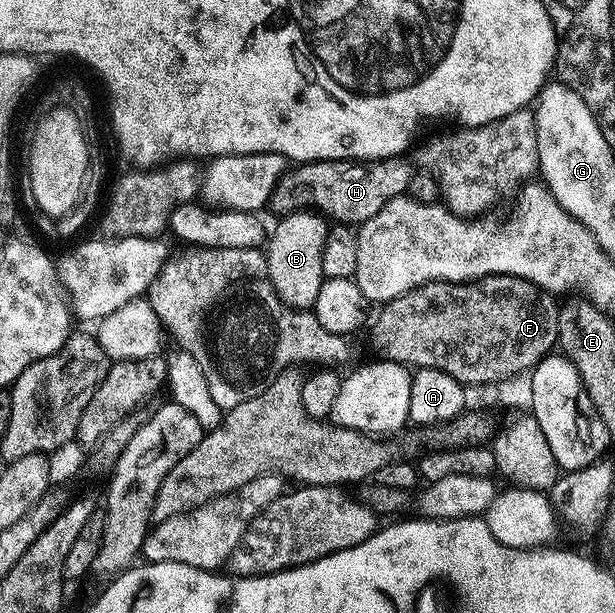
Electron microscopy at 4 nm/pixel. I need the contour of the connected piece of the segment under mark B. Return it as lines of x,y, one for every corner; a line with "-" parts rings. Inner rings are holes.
313,208
297,210
294,214
287,214
276,219
277,227
272,227
267,238
267,247
264,251
269,269
268,278
275,288
275,292
281,297
286,306
294,308
311,308
316,303
316,296
319,294
320,286
326,278
323,276
323,250
329,239
331,229
326,215

